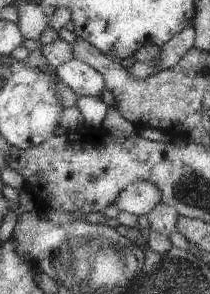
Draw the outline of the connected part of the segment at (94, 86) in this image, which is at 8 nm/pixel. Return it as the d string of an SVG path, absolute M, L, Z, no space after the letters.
M77 59L62 63L53 72L61 84L69 86L79 97L97 97L105 89L101 74Z

